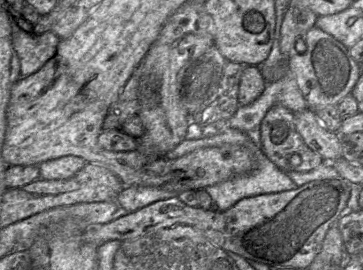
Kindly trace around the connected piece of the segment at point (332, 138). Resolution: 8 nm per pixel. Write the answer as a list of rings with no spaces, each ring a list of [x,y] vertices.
[[[313,110],[294,112],[294,122],[304,142],[319,153],[324,162],[331,163],[342,157],[340,135],[326,129]]]

